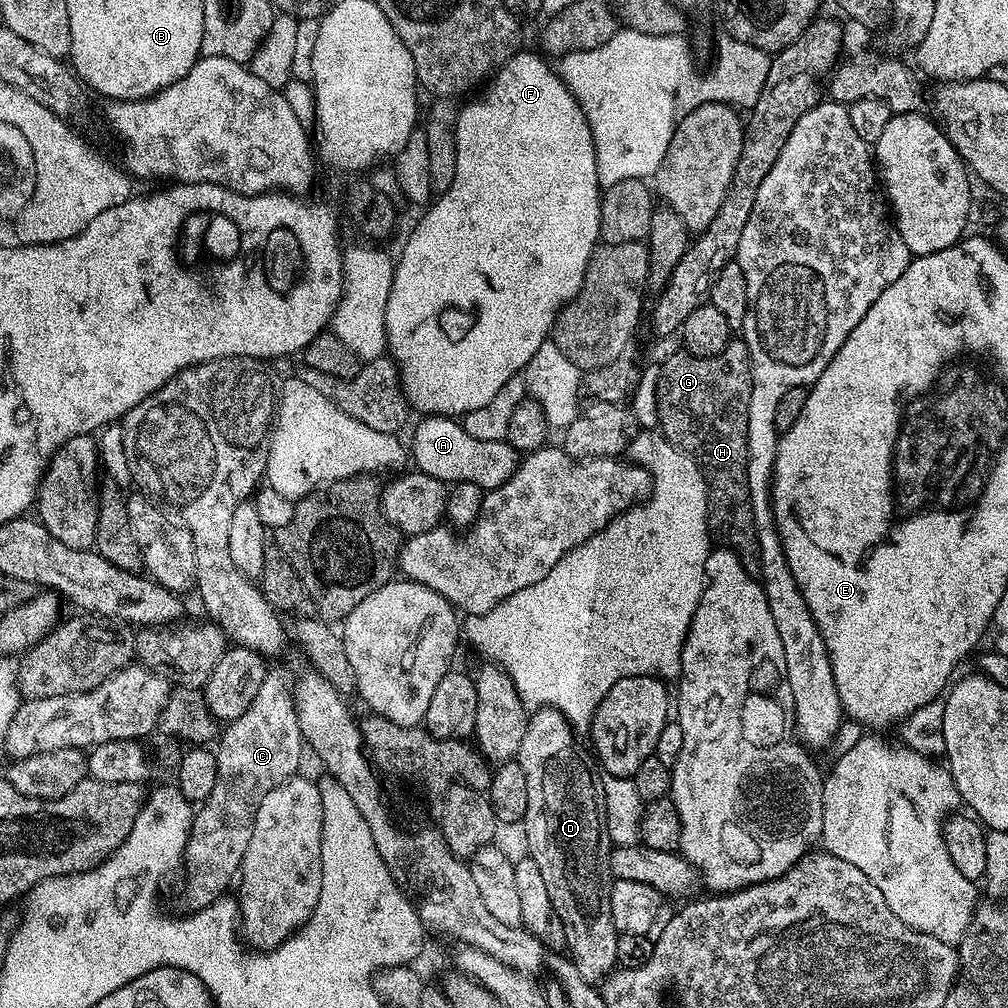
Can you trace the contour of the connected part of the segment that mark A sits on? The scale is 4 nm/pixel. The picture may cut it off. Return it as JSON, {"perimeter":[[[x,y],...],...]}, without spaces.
{"perimeter":[[[434,415],[420,420],[412,436],[410,456],[416,462],[415,467],[426,475],[444,484],[474,483],[488,491],[507,482],[516,472],[520,454],[505,439],[474,438],[455,417]]]}

